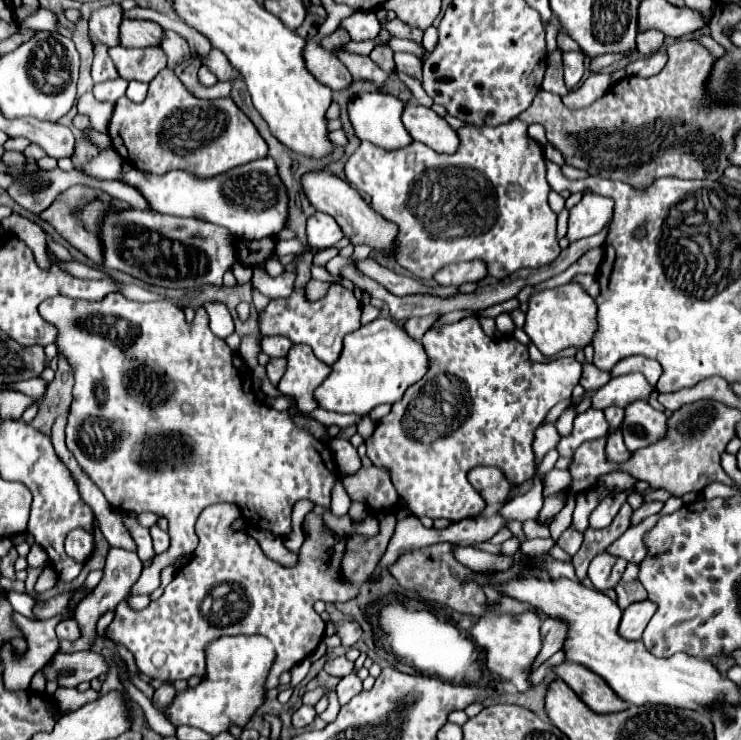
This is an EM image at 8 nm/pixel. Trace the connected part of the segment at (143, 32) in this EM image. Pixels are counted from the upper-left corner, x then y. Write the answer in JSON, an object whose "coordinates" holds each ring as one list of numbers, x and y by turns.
{"coordinates":[[124,19,120,23,120,45,122,47,160,47,164,39,164,27,156,21]]}

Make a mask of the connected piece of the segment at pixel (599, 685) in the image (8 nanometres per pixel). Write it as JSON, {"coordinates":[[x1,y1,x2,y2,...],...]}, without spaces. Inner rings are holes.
{"coordinates":[[564,661,554,667,554,671,594,713,618,713,630,707,630,703,620,699,612,687,588,667]]}

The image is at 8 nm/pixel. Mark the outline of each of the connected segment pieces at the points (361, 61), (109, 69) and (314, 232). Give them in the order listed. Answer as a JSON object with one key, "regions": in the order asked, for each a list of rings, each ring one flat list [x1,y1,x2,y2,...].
{"regions":[[[336,49,334,53,348,67,348,71,352,73,354,79,372,79,376,83,382,83,384,81,384,75,388,75,370,57,360,57,360,55,344,53,342,49]],[[96,47,94,49,94,63,92,63,92,79,94,83,104,83,104,81,114,81,118,79,116,67,112,67,112,59,106,51,106,47]],[[316,211,308,219,308,245,310,247,326,249,326,247,332,247,334,243,338,243,342,237,344,237,342,229,330,215]]]}

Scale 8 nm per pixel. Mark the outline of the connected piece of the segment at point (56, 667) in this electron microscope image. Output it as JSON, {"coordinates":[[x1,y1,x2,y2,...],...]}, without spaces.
{"coordinates":[[56,651,52,659,40,669,46,681,56,681,58,687,76,687,82,681,92,681,108,671,108,663,94,651,62,653]]}

